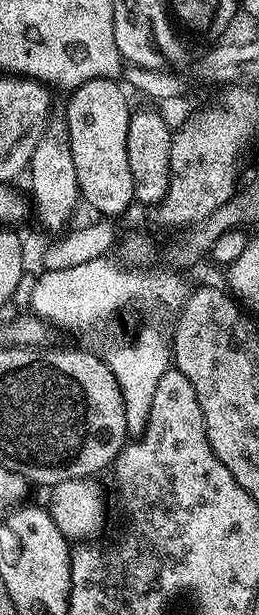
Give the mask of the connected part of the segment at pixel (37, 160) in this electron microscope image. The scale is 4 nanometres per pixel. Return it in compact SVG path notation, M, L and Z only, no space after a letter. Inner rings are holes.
M57 107L52 110L46 129L33 151L29 166L31 175L31 201L38 219L42 225L51 230L62 232L76 205L80 204L80 191L78 189L78 175L75 173L75 159L72 158L71 135L67 126L64 108Z

